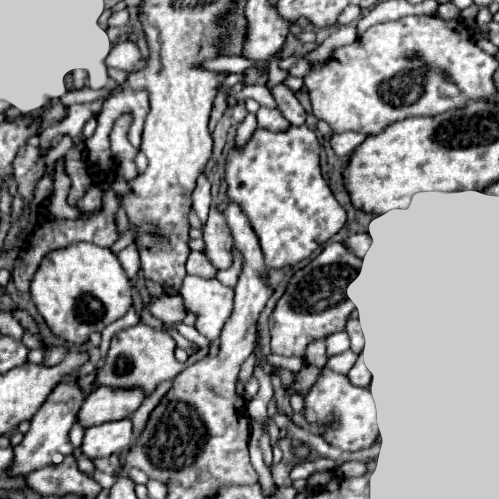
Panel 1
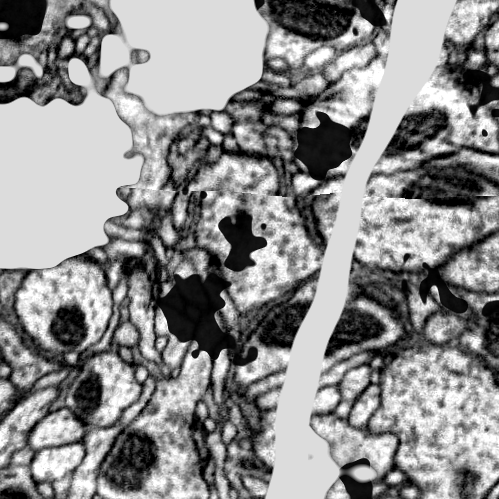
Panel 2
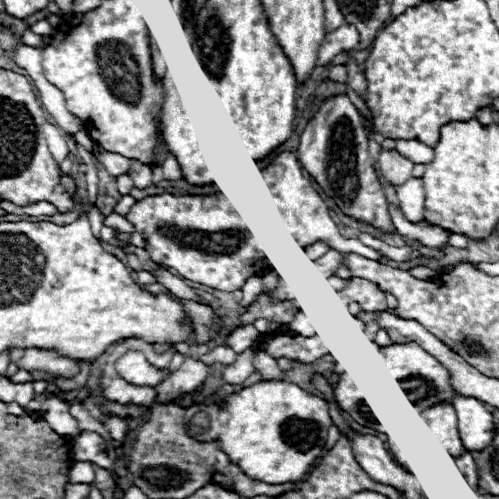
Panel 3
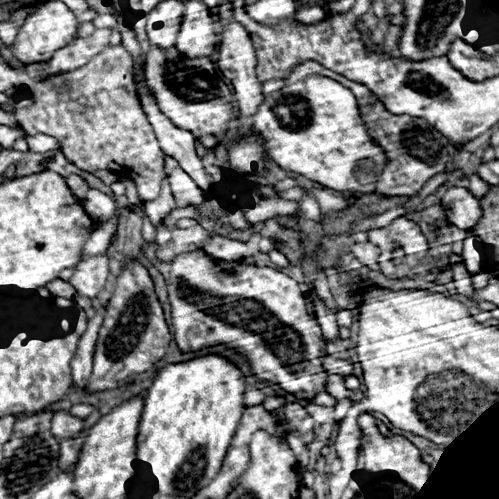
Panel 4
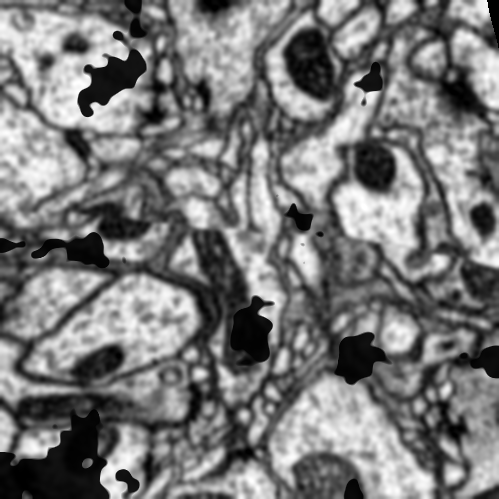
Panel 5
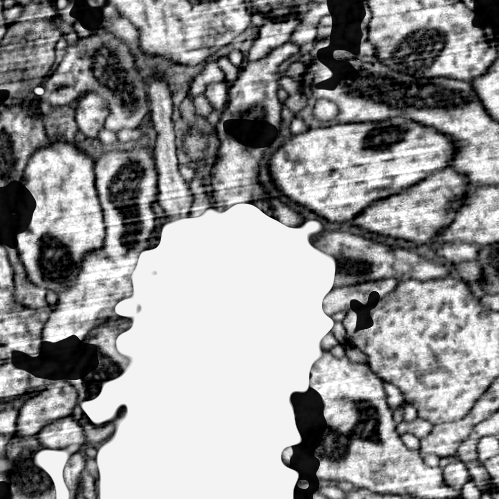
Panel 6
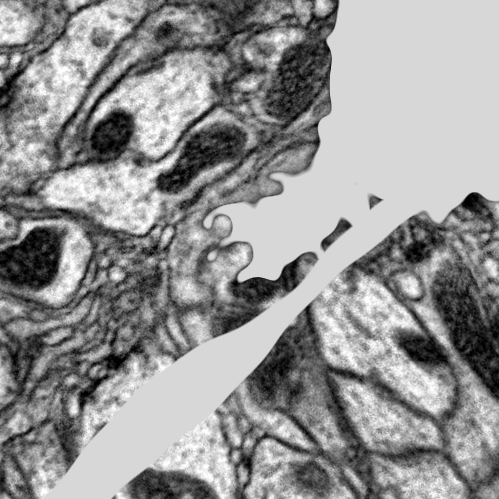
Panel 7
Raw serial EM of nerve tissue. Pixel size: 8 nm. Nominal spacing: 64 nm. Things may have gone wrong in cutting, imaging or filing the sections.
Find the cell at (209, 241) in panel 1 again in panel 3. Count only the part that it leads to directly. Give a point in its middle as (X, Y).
(326, 266)

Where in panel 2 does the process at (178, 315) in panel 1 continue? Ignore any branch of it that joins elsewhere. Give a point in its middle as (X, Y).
(126, 334)

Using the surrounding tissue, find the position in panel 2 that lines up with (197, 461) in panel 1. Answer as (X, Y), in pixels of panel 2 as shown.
(149, 487)

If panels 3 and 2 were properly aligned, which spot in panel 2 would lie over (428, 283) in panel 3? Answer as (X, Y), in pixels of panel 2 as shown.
(192, 412)

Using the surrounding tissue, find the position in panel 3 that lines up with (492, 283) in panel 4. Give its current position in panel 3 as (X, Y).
(27, 399)

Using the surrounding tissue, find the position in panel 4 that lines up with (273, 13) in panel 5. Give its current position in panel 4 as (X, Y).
(122, 63)

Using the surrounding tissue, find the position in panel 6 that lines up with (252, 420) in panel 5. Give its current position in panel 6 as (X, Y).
(255, 51)

